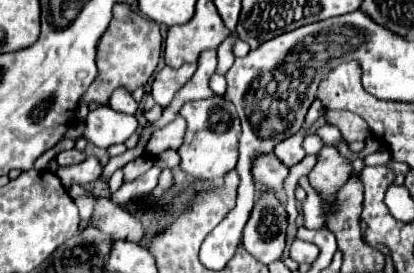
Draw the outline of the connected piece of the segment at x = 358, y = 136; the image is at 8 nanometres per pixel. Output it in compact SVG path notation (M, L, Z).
M326 110L326 120L334 126L338 126L338 130L342 132L342 138L352 144L352 142L362 142L366 140L366 136L370 136L370 130L368 130L368 124L356 116L356 114L350 114L350 112L332 112L332 110Z

